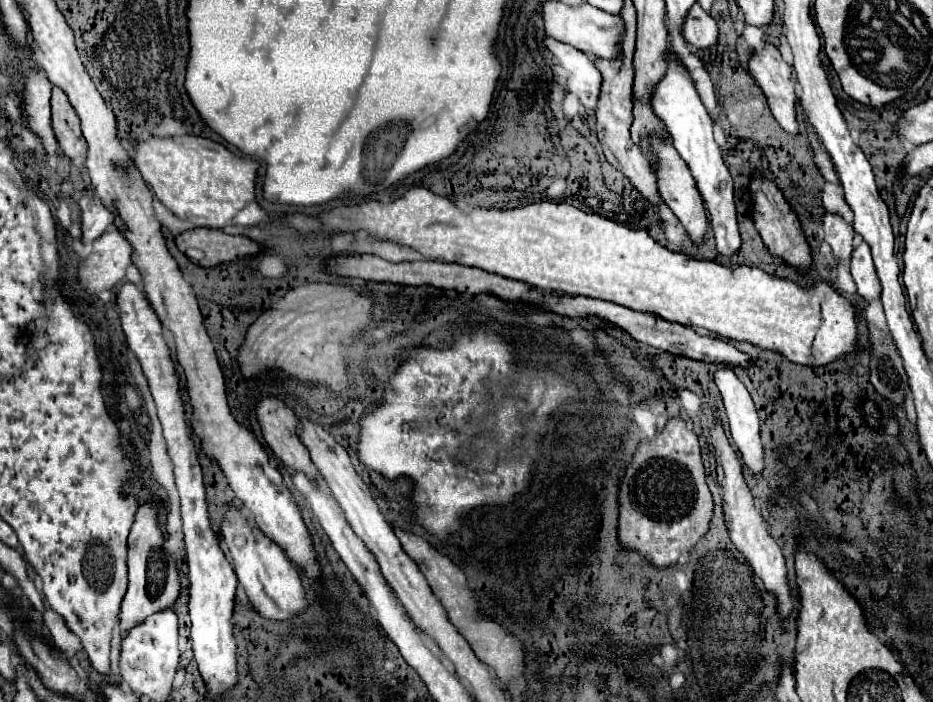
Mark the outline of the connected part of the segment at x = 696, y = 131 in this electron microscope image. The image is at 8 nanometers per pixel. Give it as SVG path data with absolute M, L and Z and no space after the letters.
M670 54L670 66L668 66L666 76L654 88L652 108L654 108L656 116L662 116L662 122L666 124L666 128L670 132L674 148L678 150L682 160L688 164L694 180L696 180L696 188L706 204L710 226L714 230L718 254L726 256L726 258L738 254L742 240L740 240L740 230L738 230L738 220L736 220L732 176L722 160L718 144L714 142L712 118L708 116L704 104L700 102L700 96L688 76L688 72L682 66L678 66L678 60L674 60L672 54Z

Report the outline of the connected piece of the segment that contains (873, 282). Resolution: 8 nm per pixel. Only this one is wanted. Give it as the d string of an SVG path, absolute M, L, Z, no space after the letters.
M862 242L854 252L852 252L852 260L850 260L850 272L852 278L858 286L858 294L866 300L872 302L876 298L880 298L880 280L876 276L876 268L872 264L872 256L870 256L870 248L866 248L866 242Z

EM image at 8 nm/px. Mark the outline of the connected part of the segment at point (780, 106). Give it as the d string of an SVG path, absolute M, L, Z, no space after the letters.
M766 42L762 50L754 50L752 56L748 58L748 74L762 88L778 124L786 132L798 134L794 110L796 106L794 70L782 58L780 50L770 42Z

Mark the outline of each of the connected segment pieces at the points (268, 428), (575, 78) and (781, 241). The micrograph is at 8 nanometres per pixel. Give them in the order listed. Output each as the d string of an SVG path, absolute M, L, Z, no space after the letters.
M264 396L256 408L258 422L264 434L264 440L272 448L272 452L292 470L306 474L316 484L324 484L322 474L318 472L316 464L310 458L310 450L302 444L298 426L300 422L280 400Z
M546 38L544 44L556 56L556 60L572 74L568 80L568 90L578 94L580 102L586 108L594 110L602 90L602 74L598 72L596 64L584 52L554 38Z
M754 172L752 174L754 180L750 180L750 198L752 198L752 218L754 218L754 226L762 236L762 242L766 244L768 252L776 258L782 258L790 268L798 270L800 274L806 274L812 266L812 254L810 254L810 246L806 242L804 230L798 222L796 212L790 208L790 204L786 202L782 190L768 180L762 172Z

